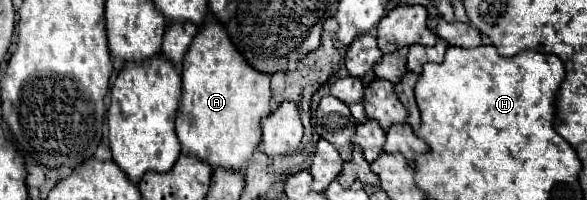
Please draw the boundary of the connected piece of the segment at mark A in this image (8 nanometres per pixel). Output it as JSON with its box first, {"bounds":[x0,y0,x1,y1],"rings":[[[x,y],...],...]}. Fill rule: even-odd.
{"bounds":[176,16,270,168],"rings":[[[210,16],[198,30],[196,40],[192,40],[192,48],[188,48],[188,56],[184,56],[182,64],[182,98],[176,112],[176,132],[182,144],[182,152],[194,154],[202,158],[212,168],[246,168],[250,164],[254,148],[260,144],[262,136],[262,120],[270,114],[270,76],[256,72],[244,56],[240,56],[238,48],[228,40],[228,32],[224,26]]]}

